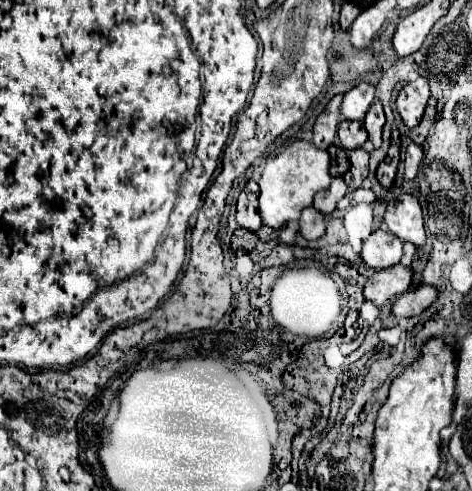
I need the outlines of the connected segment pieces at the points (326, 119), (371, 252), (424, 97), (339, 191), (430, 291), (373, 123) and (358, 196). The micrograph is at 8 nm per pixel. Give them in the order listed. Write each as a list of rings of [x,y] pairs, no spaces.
[[[335,95],[327,103],[325,111],[317,117],[313,125],[313,139],[311,139],[311,143],[317,149],[327,149],[329,145],[335,143],[337,127],[339,127],[339,105],[341,105],[341,95]]]
[[[379,229],[363,243],[361,259],[365,261],[367,267],[381,271],[399,263],[401,247],[403,243],[393,233]]]
[[[419,77],[413,83],[407,83],[397,95],[397,111],[407,127],[415,127],[421,121],[421,115],[429,101],[429,83],[425,77]]]
[[[335,177],[325,191],[319,191],[315,195],[315,205],[313,207],[317,207],[317,211],[327,215],[327,213],[331,213],[335,209],[335,205],[345,195],[345,191],[347,191],[347,183],[343,181],[343,177]]]
[[[419,285],[417,289],[411,289],[403,293],[395,305],[393,305],[393,315],[395,317],[415,317],[423,313],[433,301],[437,299],[437,289],[433,285]]]
[[[373,101],[365,119],[363,119],[363,125],[369,133],[369,141],[373,143],[375,149],[381,147],[381,129],[383,129],[383,123],[385,123],[385,115],[383,115],[383,105],[381,101]]]
[[[359,188],[349,195],[349,199],[352,199],[354,203],[364,202],[370,204],[377,198],[371,189]]]

